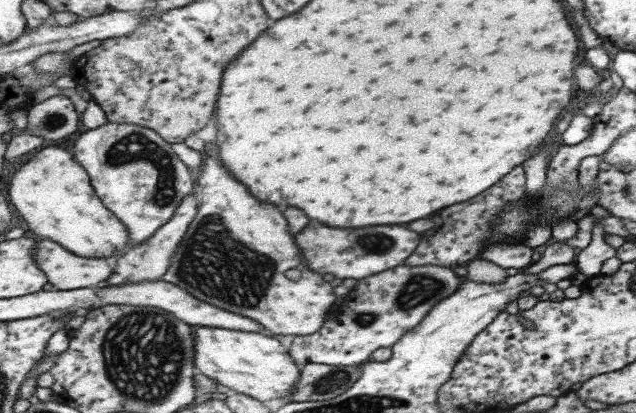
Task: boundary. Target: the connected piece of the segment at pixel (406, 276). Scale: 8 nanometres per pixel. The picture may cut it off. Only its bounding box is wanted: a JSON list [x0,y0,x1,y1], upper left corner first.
[290,265,466,369]

